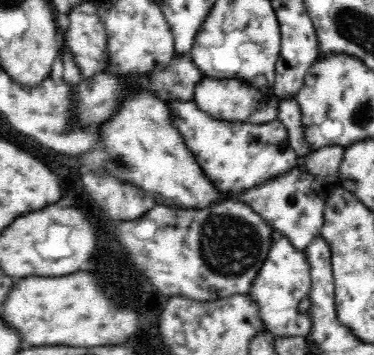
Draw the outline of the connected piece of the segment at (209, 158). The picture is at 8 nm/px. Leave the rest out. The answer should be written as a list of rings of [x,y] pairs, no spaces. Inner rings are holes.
[[[193,100],[174,102],[168,104],[168,108],[186,145],[192,149],[206,175],[222,191],[237,193],[264,184],[272,177],[292,170],[300,162],[296,151],[289,144],[286,125],[278,118],[262,124],[218,120],[202,112]]]

